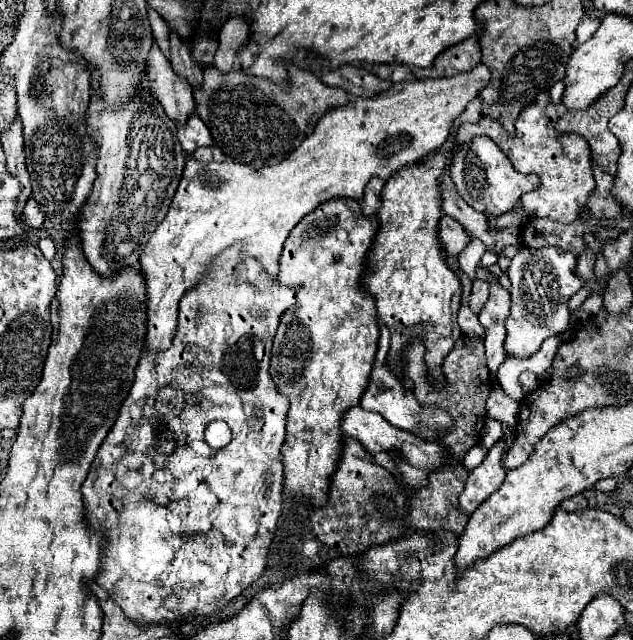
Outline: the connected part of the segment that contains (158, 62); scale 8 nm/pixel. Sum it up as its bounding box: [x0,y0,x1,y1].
[147,43,195,125]

